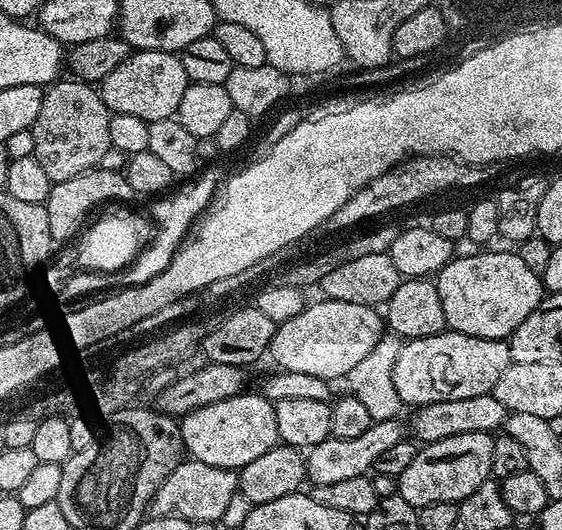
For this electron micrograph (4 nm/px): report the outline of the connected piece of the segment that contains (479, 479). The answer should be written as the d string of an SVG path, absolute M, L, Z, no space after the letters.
M488 432L455 434L455 438L443 438L418 447L411 466L397 477L397 495L403 497L415 509L431 506L431 502L457 504L467 494L475 494L485 480L493 476L491 470L491 446L493 436Z

